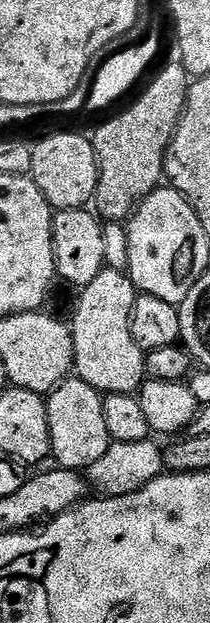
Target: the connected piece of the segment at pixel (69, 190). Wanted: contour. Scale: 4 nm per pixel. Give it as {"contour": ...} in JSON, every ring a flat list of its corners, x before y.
{"contour":[[58,132,55,136,44,137,39,144,35,143,33,149,30,176,51,209,86,208,93,201,98,190,98,159,94,153,94,141,89,135]]}

